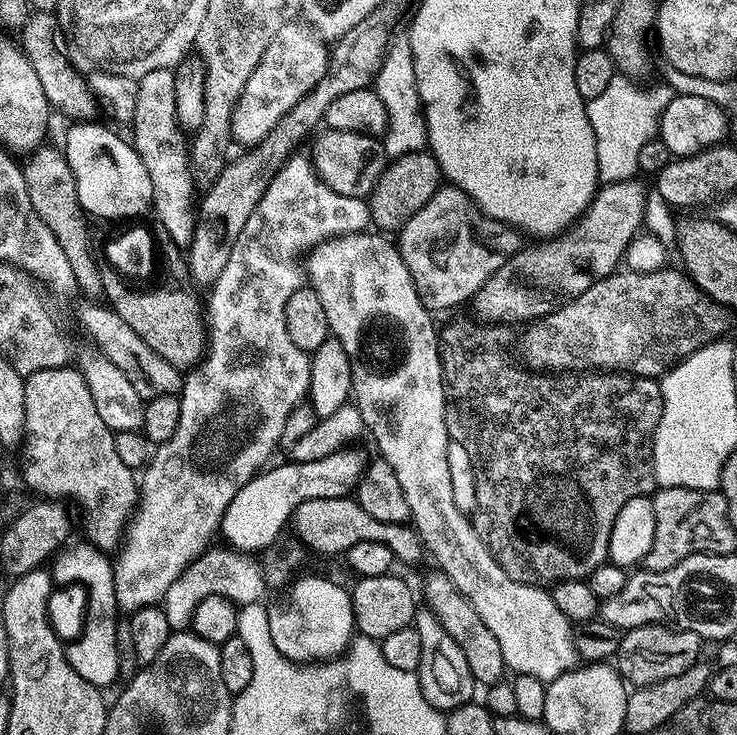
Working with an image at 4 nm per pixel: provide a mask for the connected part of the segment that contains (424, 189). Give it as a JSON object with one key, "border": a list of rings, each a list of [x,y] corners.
{"border":[[[431,151],[411,152],[405,156],[395,157],[378,178],[372,195],[367,197],[371,223],[377,224],[375,227],[385,233],[395,233],[403,228],[406,222],[410,222],[410,218],[414,218],[414,214],[418,214],[418,210],[426,206],[426,202],[430,202],[430,198],[441,184],[440,167]]]}

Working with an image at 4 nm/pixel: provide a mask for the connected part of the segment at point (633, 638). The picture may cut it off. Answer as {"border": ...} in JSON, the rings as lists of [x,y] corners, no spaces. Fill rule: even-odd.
{"border":[[[647,624],[641,628],[629,628],[620,637],[620,648],[614,657],[614,667],[632,686],[662,682],[662,678],[674,678],[674,674],[682,674],[695,660],[701,659],[700,647],[702,641],[698,634],[675,626]]]}

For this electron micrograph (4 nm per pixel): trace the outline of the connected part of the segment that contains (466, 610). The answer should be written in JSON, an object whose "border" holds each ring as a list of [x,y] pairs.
{"border":[[[443,573],[434,574],[424,584],[424,596],[428,599],[425,600],[427,607],[431,608],[442,622],[442,626],[448,631],[450,638],[454,638],[454,642],[458,642],[458,646],[462,646],[462,654],[466,654],[466,666],[470,666],[470,674],[476,679],[477,685],[491,686],[501,683],[505,679],[506,669],[502,649],[498,647],[498,638],[494,638],[494,634],[490,634],[486,622],[482,622],[482,618],[478,618],[478,610],[474,610],[474,606],[470,606],[470,602],[456,589],[454,582],[450,582],[450,578]]]}

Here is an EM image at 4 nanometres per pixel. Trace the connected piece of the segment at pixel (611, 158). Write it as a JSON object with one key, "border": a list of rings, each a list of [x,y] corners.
{"border":[[[617,74],[598,98],[587,101],[590,126],[596,139],[598,174],[604,184],[633,179],[638,173],[638,153],[658,132],[661,112],[676,97],[668,83],[658,82],[652,89],[635,84],[628,74]]]}

